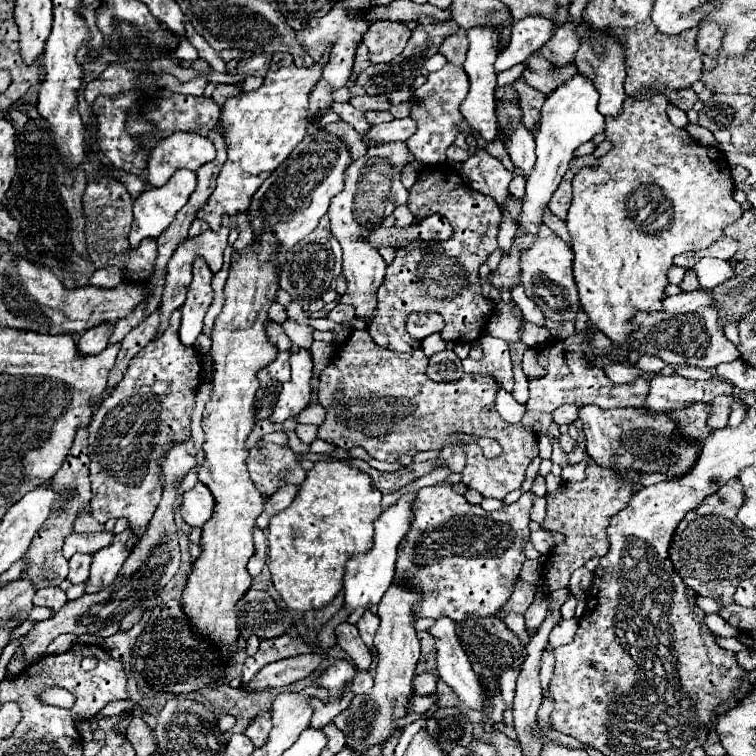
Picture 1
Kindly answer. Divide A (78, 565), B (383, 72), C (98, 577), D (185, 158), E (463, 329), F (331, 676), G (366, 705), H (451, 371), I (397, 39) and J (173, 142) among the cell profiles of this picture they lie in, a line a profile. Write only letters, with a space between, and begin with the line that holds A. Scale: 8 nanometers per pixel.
A
B
C
D J
E
F
G
H
I

